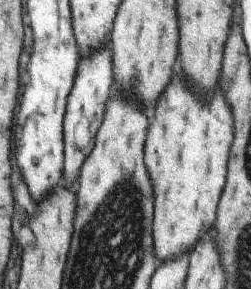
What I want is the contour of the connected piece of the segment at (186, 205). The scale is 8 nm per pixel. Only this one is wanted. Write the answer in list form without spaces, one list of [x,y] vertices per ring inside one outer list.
[[[173,77],[169,87],[159,97],[159,105],[151,108],[143,161],[153,189],[153,253],[156,263],[190,254],[200,238],[212,230],[218,204],[226,180],[226,163],[231,145],[231,113],[219,93],[211,103],[201,105],[179,77]]]

